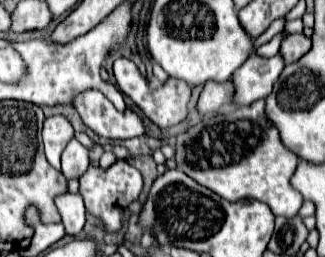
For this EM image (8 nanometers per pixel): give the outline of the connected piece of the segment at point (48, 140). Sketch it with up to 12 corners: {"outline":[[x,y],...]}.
{"outline":[[64,115],[44,121],[46,159],[60,171],[60,155],[74,127]]}

